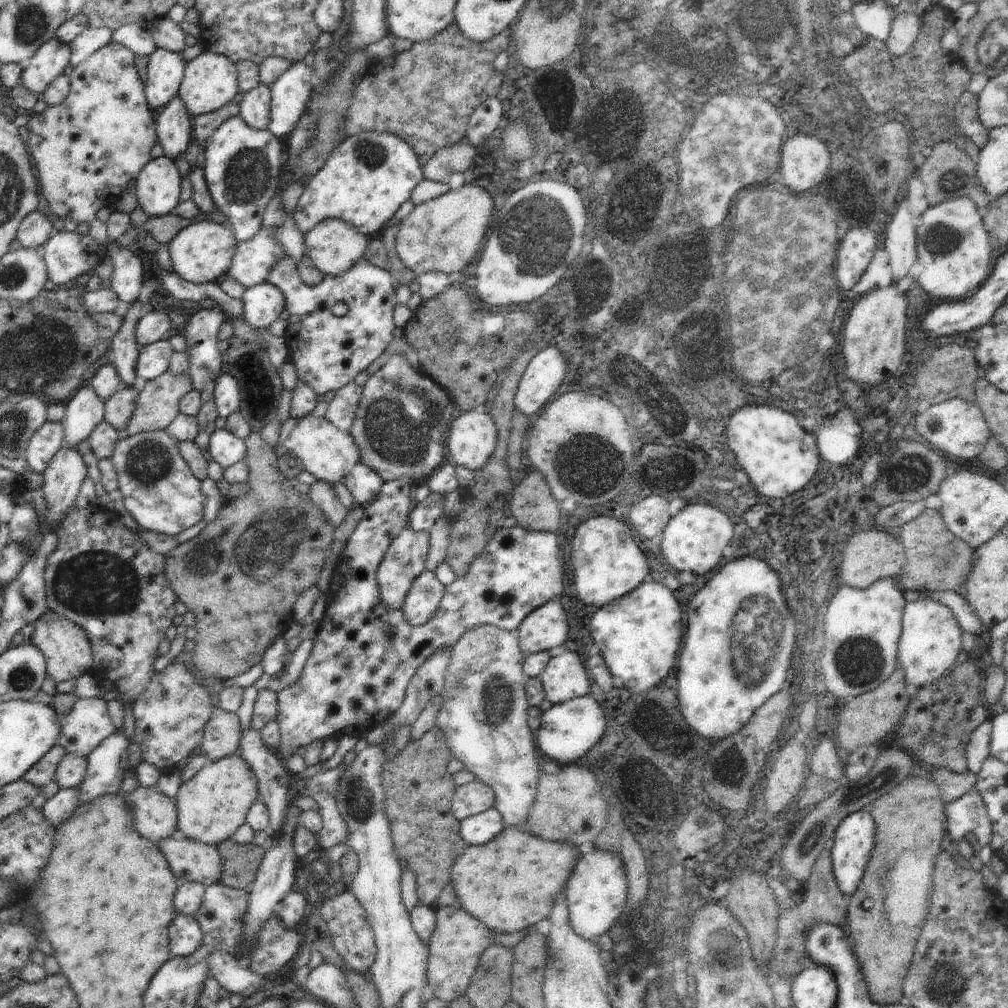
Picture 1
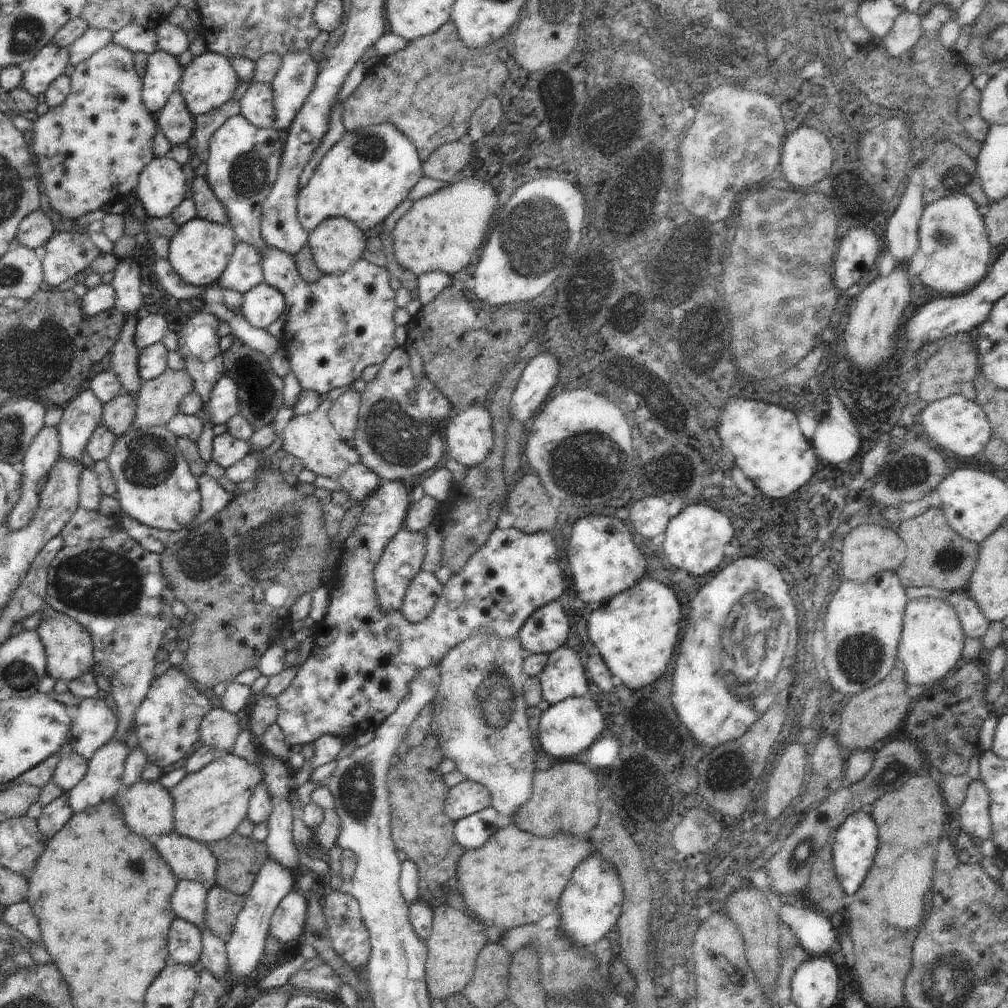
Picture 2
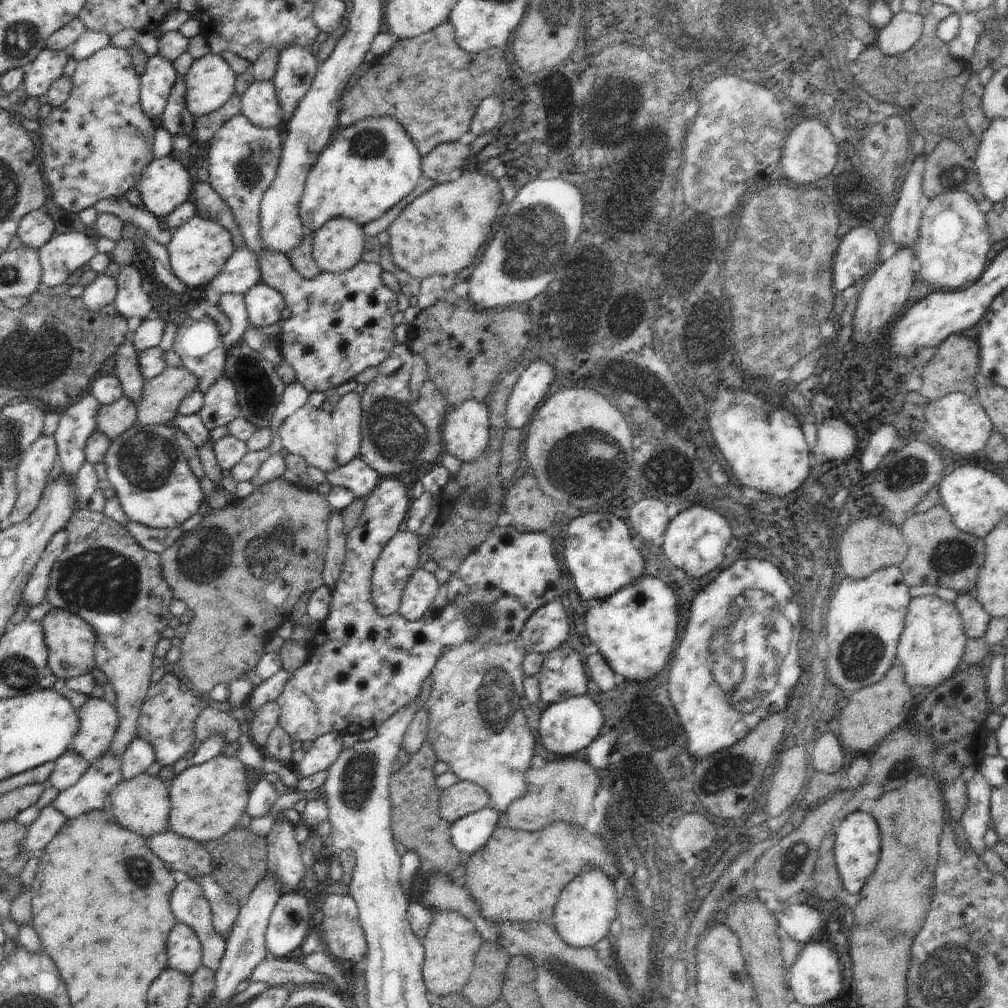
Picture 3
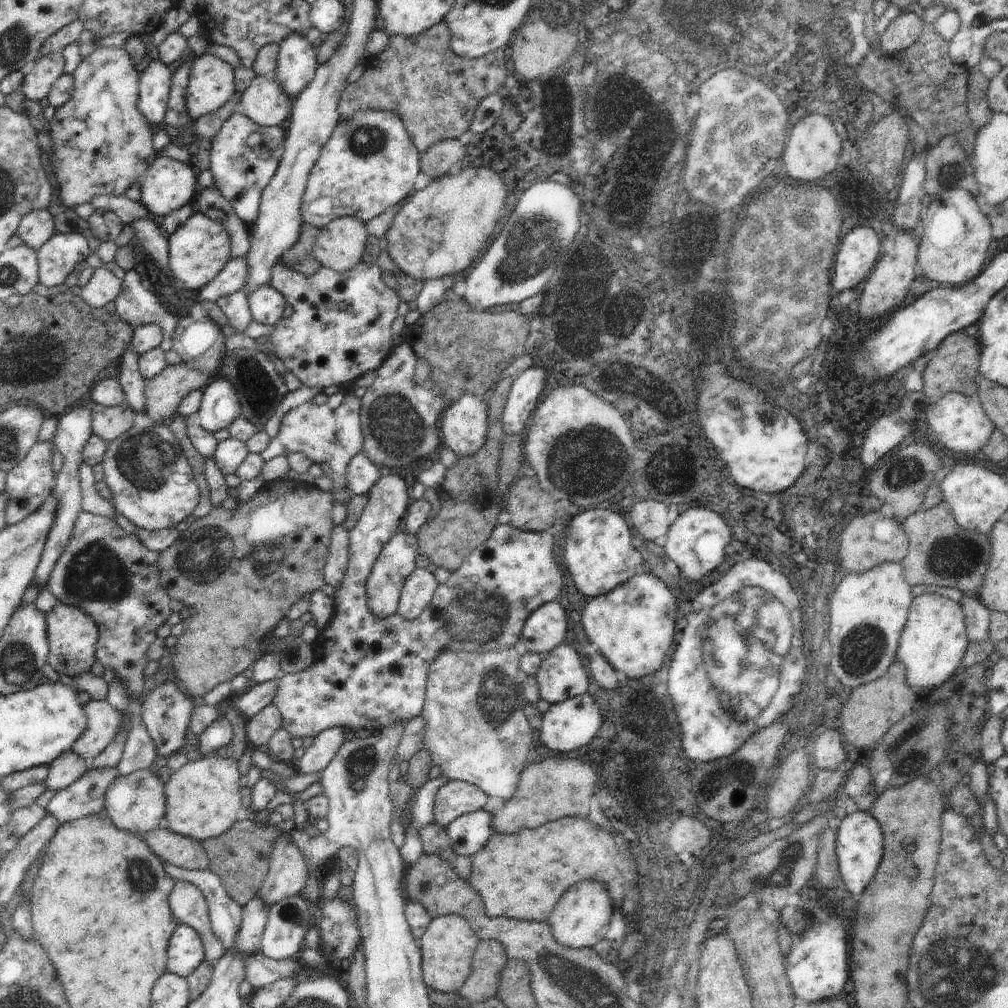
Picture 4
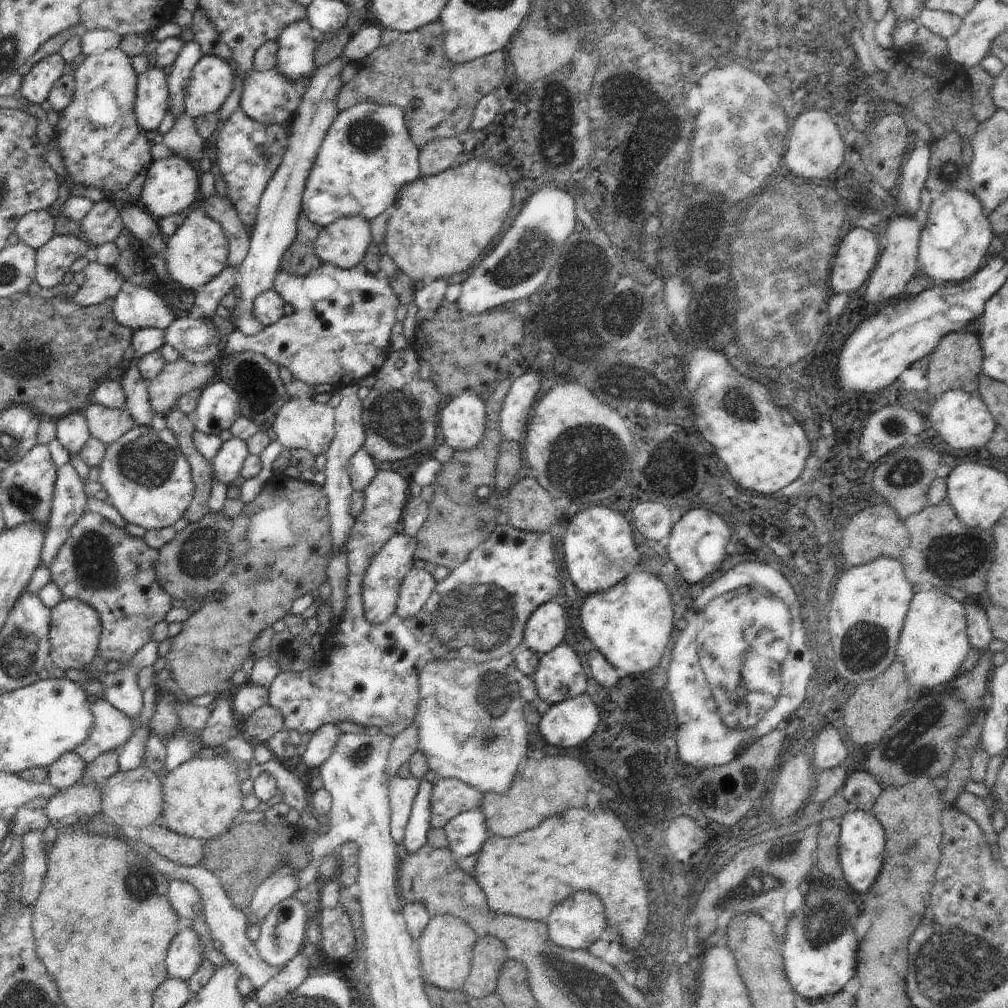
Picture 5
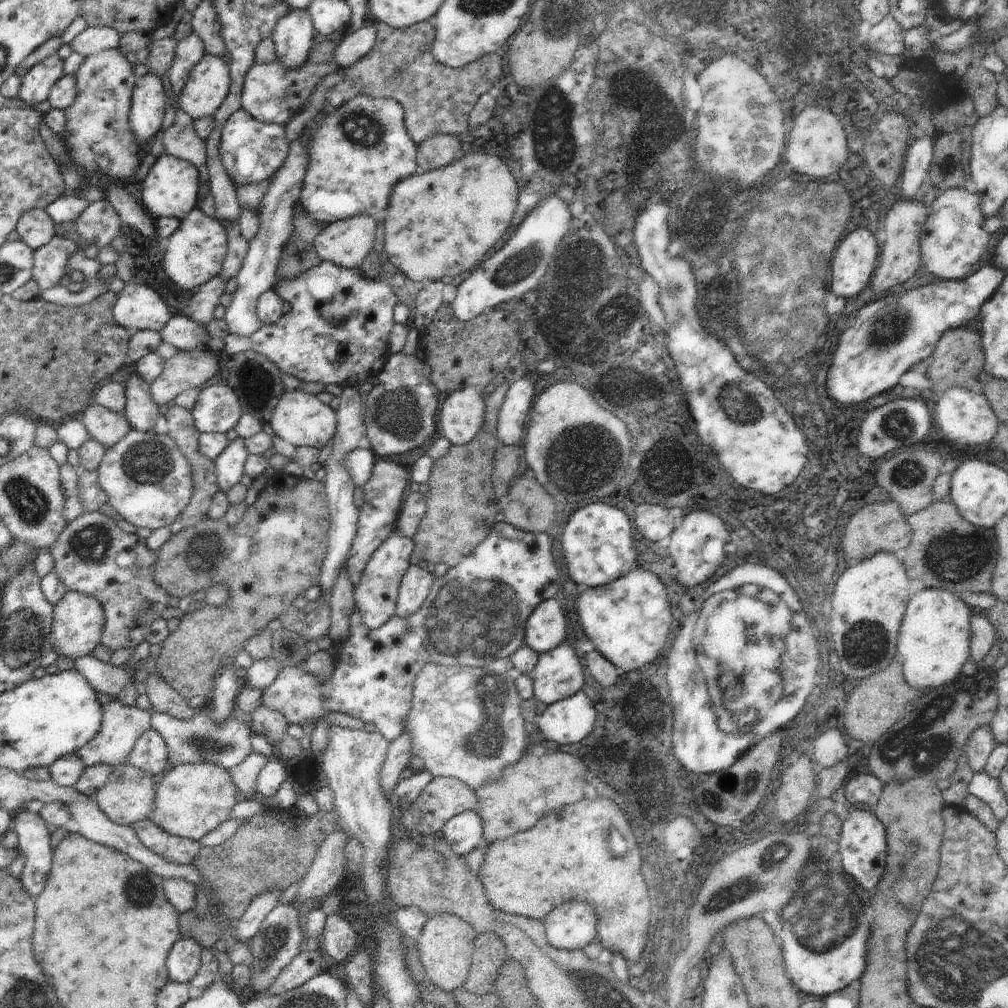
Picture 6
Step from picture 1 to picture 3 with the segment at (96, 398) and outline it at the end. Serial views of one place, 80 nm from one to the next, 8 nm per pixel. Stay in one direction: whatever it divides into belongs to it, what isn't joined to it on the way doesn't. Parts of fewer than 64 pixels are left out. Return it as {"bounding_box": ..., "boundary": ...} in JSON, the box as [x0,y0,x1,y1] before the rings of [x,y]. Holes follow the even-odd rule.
{"bounding_box":[53,393,101,486],"boundary":[[[89,393],[61,412],[58,428],[53,434],[62,470],[75,486],[80,467],[86,463],[85,446],[97,429],[97,414],[101,404]]]}

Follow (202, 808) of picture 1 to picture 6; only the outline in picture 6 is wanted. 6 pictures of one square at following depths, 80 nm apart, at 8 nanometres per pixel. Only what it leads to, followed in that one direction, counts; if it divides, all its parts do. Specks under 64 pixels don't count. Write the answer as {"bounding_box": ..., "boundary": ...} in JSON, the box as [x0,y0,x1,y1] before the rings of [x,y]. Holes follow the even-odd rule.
{"bounding_box":[150,762,239,841],"boundary":[[[213,762],[175,766],[158,784],[155,809],[150,819],[170,834],[198,841],[230,819],[230,811],[239,801],[239,788],[233,783],[235,777],[232,770]]]}

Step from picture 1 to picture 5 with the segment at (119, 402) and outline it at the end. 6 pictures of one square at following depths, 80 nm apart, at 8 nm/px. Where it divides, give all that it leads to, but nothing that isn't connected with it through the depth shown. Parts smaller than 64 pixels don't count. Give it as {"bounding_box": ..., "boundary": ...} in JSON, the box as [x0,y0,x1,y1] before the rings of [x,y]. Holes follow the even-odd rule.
{"bounding_box":[83,402,136,445],"boundary":[[[92,402],[83,413],[86,415],[91,436],[108,445],[136,426],[132,415],[123,406],[111,409]]]}

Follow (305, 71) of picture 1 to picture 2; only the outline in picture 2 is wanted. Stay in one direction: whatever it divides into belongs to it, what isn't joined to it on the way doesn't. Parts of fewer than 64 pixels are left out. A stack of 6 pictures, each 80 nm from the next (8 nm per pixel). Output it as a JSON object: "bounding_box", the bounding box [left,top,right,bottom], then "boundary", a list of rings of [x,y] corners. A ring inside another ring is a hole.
{"bounding_box":[271,52,320,135],"boundary":[[[290,52],[271,82],[274,122],[271,128],[285,135],[314,88],[320,66],[306,52]]]}

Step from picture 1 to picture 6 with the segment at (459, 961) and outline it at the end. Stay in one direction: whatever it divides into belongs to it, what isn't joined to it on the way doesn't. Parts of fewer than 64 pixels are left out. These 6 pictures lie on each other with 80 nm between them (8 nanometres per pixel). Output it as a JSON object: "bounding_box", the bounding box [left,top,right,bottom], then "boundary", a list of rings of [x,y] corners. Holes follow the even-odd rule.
{"bounding_box":[416,913,477,993],"boundary":[[[444,913],[429,918],[416,939],[420,962],[426,970],[428,979],[448,993],[462,988],[469,975],[477,935],[476,929],[459,916]]]}

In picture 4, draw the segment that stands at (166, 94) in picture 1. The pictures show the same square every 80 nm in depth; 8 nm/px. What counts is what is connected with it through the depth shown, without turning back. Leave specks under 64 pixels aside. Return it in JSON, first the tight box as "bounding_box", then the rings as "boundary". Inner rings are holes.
{"bounding_box":[137,59,173,124],"boundary":[[[152,59],[140,72],[137,107],[150,124],[160,124],[164,120],[173,74],[160,59]]]}

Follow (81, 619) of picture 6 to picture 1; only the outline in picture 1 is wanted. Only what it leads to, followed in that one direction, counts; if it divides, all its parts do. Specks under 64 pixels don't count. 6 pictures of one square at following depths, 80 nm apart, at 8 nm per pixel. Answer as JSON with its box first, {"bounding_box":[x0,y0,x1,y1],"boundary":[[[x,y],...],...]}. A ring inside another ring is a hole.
{"bounding_box":[29,609,94,685],"boundary":[[[48,609],[34,625],[35,629],[29,641],[32,645],[37,646],[46,657],[47,676],[50,676],[56,685],[80,678],[90,672],[92,665],[94,665],[92,649],[87,633],[81,626]]]}

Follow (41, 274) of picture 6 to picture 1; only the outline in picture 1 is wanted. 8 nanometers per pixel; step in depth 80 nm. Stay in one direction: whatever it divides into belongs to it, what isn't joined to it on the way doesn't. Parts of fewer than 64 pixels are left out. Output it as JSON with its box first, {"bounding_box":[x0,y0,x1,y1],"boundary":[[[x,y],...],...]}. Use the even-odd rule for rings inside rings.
{"bounding_box":[41,227,106,284],"boundary":[[[73,227],[53,232],[41,246],[49,278],[56,284],[66,284],[82,274],[92,274],[106,254],[104,245],[101,246],[89,233],[78,234]]]}

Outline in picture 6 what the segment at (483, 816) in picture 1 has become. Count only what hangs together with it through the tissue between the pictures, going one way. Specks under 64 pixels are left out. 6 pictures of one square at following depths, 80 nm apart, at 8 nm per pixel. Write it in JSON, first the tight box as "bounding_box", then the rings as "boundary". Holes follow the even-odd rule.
{"bounding_box":[441,810,483,855],"boundary":[[[475,810],[457,814],[444,824],[441,831],[456,854],[467,855],[483,846],[482,820]]]}

